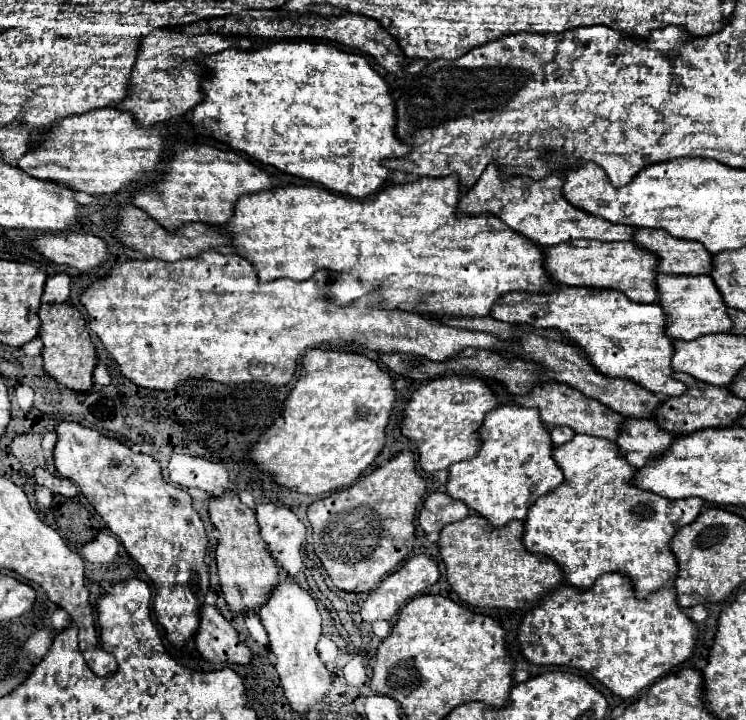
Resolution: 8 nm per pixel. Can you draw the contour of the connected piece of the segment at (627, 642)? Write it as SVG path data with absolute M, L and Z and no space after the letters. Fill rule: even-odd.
M605 573L595 579L587 591L559 585L553 593L541 599L541 603L529 611L517 629L517 647L521 655L533 665L569 665L591 673L613 695L623 699L635 697L657 679L667 675L675 665L691 657L697 639L697 627L687 613L675 601L675 589L657 589L645 599L635 599L629 579L621 573Z

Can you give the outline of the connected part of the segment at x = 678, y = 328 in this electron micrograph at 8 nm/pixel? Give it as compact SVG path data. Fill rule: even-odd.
M657 275L657 295L663 313L667 315L665 333L675 339L693 341L709 333L727 333L729 321L727 307L709 275Z

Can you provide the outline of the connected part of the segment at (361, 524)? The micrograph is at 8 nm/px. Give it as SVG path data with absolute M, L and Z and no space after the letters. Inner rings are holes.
M401 451L387 465L363 475L351 487L333 491L329 497L319 499L307 507L307 519L313 529L313 551L337 589L347 593L369 593L385 575L393 573L399 567L399 563L411 553L415 543L413 519L423 493L425 481L415 471L413 453Z

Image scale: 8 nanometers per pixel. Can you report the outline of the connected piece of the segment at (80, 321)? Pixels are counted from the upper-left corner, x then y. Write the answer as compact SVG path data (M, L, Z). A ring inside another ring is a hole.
M61 303L61 305L41 305L39 319L41 319L39 337L43 339L45 345L41 353L45 361L45 373L77 393L89 391L93 387L93 369L97 365L97 355L83 315L75 307Z

